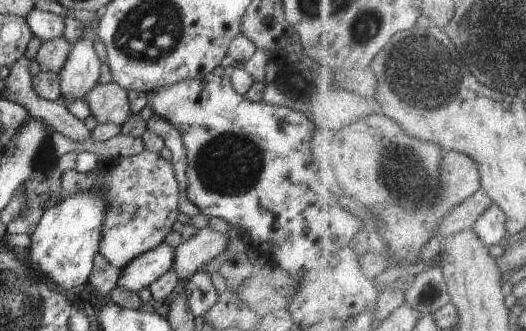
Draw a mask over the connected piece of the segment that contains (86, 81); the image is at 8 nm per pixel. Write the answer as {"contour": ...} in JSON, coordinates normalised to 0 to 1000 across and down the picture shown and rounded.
{"contour":[[[186,60],[173,79],[163,79],[154,115],[135,133],[135,151],[112,215],[112,248],[120,281],[120,311],[129,302],[162,299],[162,287],[186,254],[194,184],[179,151],[179,124],[184,121]]]}

